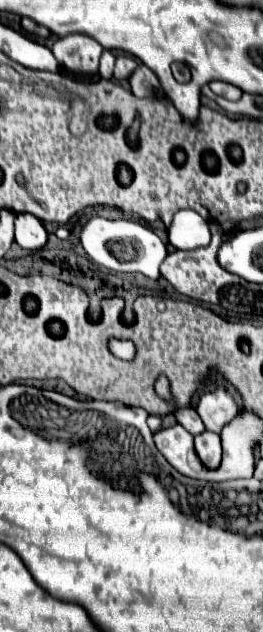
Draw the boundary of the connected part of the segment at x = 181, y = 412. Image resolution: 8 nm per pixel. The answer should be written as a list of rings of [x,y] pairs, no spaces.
[[[177,405],[177,407],[173,409],[173,415],[175,415],[177,423],[181,423],[189,433],[199,435],[199,433],[205,431],[203,421],[199,419],[199,415],[197,415],[197,411],[195,411],[193,407],[179,407],[179,405]]]

